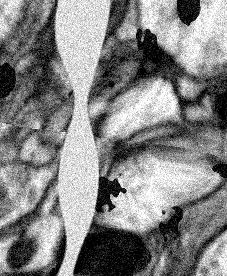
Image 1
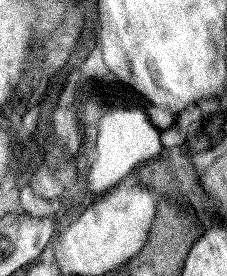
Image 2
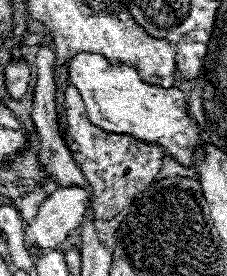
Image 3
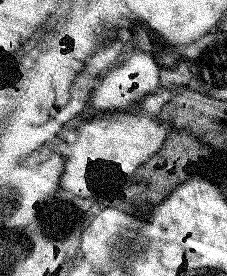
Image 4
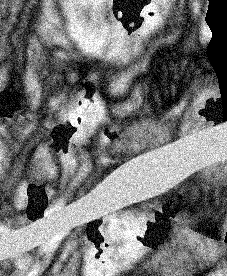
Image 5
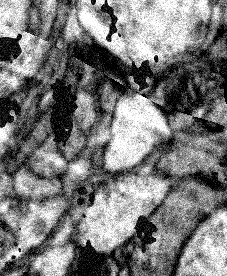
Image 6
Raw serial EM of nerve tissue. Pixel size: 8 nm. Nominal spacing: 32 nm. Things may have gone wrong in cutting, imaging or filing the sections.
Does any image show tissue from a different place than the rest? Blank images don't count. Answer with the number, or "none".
3

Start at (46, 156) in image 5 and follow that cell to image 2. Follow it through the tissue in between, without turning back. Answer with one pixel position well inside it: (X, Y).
(44, 186)

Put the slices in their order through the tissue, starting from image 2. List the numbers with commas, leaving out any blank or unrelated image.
2, 6, 1, 5, 4

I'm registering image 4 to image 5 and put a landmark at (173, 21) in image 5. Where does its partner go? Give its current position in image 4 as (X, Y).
(226, 20)

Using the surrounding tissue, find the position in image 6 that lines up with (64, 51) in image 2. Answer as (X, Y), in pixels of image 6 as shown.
(49, 15)

